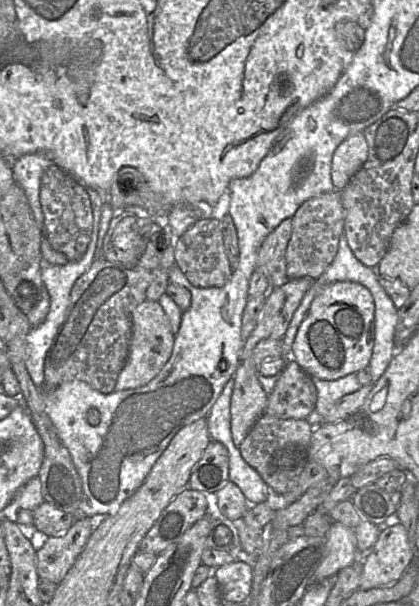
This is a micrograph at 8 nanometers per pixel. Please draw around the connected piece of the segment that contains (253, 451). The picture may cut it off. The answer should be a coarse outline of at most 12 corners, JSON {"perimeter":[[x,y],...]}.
{"perimeter":[[263,414],[239,446],[278,494],[309,463],[311,419]]}

